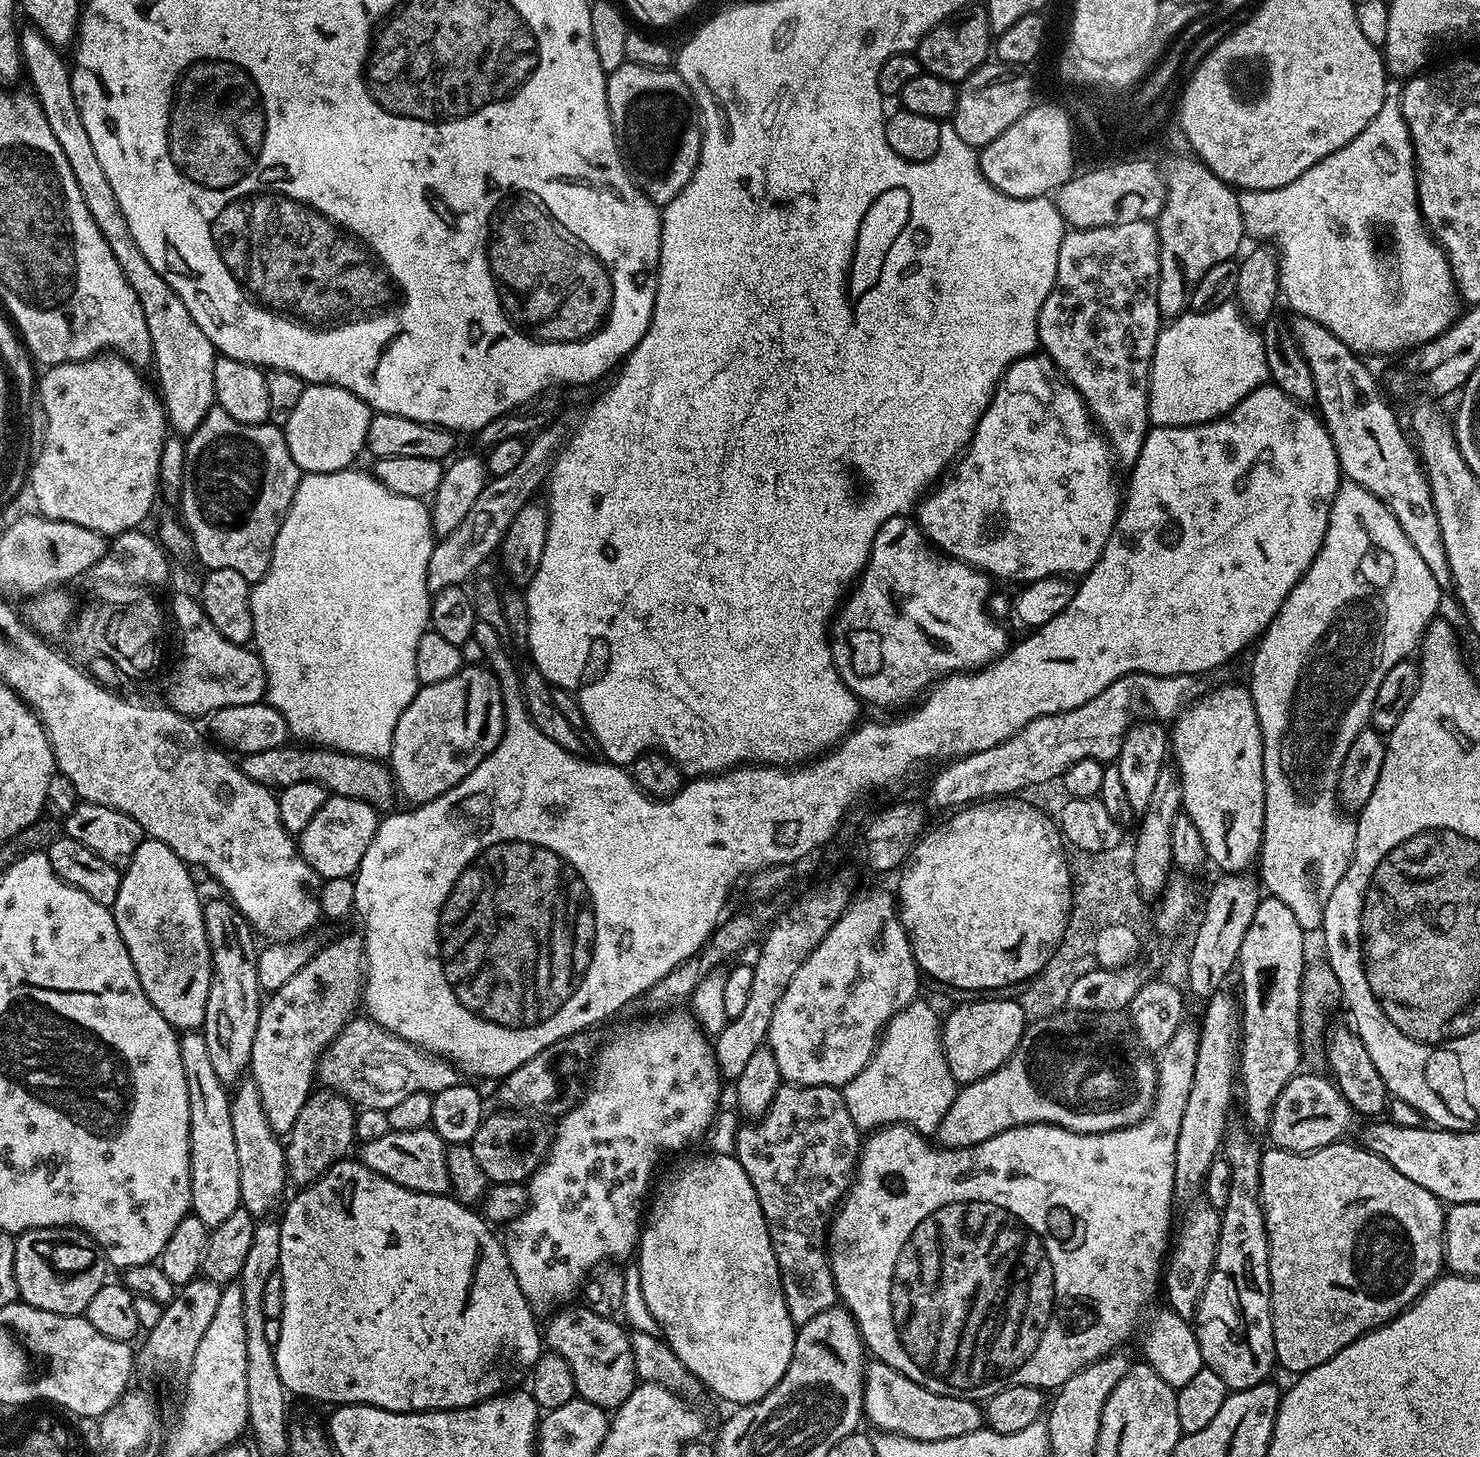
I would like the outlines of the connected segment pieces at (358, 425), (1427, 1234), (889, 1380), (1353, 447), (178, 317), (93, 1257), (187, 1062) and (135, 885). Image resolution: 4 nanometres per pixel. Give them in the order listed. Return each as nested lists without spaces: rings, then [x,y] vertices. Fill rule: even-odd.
[[[309,383],[298,406],[287,416],[283,425],[290,454],[301,473],[343,472],[361,451],[365,451],[366,430],[373,413],[363,400],[337,384]]]
[[[1344,1143],[1327,1144],[1325,1148],[1319,1148],[1313,1152],[1288,1152],[1284,1148],[1272,1146],[1269,1147],[1269,1152],[1268,1150],[1265,1151],[1260,1157],[1260,1202],[1264,1209],[1265,1226],[1268,1229],[1268,1269],[1270,1270],[1270,1286],[1272,1287],[1272,1337],[1274,1338],[1274,1350],[1276,1351],[1276,1364],[1279,1367],[1284,1367],[1286,1371],[1292,1372],[1291,1374],[1308,1372],[1314,1366],[1322,1366],[1322,1362],[1334,1358],[1343,1348],[1353,1344],[1358,1337],[1365,1336],[1365,1334],[1372,1331],[1372,1322],[1374,1322],[1372,1318],[1378,1318],[1378,1316],[1372,1316],[1372,1300],[1370,1300],[1370,1294],[1366,1290],[1372,1288],[1372,1284],[1376,1280],[1376,1270],[1390,1270],[1390,1272],[1394,1272],[1392,1254],[1396,1254],[1396,1242],[1398,1240],[1430,1240],[1430,1238],[1438,1238],[1438,1232],[1446,1232],[1445,1209],[1442,1207],[1441,1201],[1430,1190],[1423,1189],[1422,1186],[1418,1186],[1417,1183],[1400,1174],[1388,1160],[1384,1160],[1378,1153],[1373,1152],[1370,1147],[1363,1146],[1363,1148],[1359,1148],[1356,1144]]]
[[[874,1362],[869,1365],[865,1384],[864,1411],[876,1416],[877,1429],[893,1427],[892,1420],[900,1424],[899,1431],[916,1439],[935,1439],[941,1436],[957,1436],[977,1432],[985,1423],[985,1413],[968,1400],[955,1400],[952,1396],[939,1396],[927,1392],[923,1383],[897,1374],[889,1364]]]
[[[1305,319],[1302,342],[1298,349],[1314,378],[1316,408],[1335,448],[1341,473],[1370,489],[1381,500],[1385,496],[1396,498],[1396,514],[1402,516],[1407,537],[1423,556],[1426,566],[1442,590],[1451,585],[1450,568],[1443,546],[1439,522],[1434,522],[1428,504],[1427,475],[1416,476],[1414,463],[1418,456],[1410,442],[1402,437],[1402,426],[1393,410],[1384,402],[1385,397],[1370,384],[1366,372],[1348,356],[1344,346],[1330,338],[1326,327]],[[1336,354],[1336,362],[1330,358]],[[1360,386],[1362,389],[1360,390]]]
[[[126,234],[130,250],[138,256],[138,260],[124,262],[122,272],[130,282],[134,294],[144,311],[146,326],[148,327],[148,340],[152,344],[152,356],[156,359],[156,370],[160,374],[162,403],[166,419],[173,433],[177,432],[180,438],[187,438],[198,430],[202,418],[214,407],[216,391],[214,390],[214,366],[218,359],[216,348],[202,334],[198,322],[186,310],[182,298],[164,280],[154,266],[138,250],[131,234]]]
[[[30,1228],[19,1233],[14,1243],[16,1290],[23,1303],[50,1314],[79,1316],[87,1313],[90,1298],[106,1283],[101,1249],[91,1236],[79,1228]]]
[[[181,1035],[180,1053],[190,1098],[190,1138],[188,1139],[192,1191],[190,1212],[208,1229],[215,1230],[242,1204],[238,1146],[234,1142],[234,1126],[229,1108],[230,1095],[228,1096],[229,1091],[218,1078],[218,1074],[214,1074],[214,1066],[210,1066],[210,1054],[206,1054],[203,1035]]]
[[[145,838],[123,869],[118,898],[110,905],[118,934],[122,934],[130,962],[134,962],[138,982],[142,982],[142,990],[146,990],[146,998],[150,998],[154,1010],[170,1025],[172,1016],[176,1016],[176,1020],[184,1020],[184,1016],[192,1016],[192,1012],[201,1012],[204,1016],[212,985],[212,947],[208,944],[204,904],[188,871],[189,865],[166,842]]]

